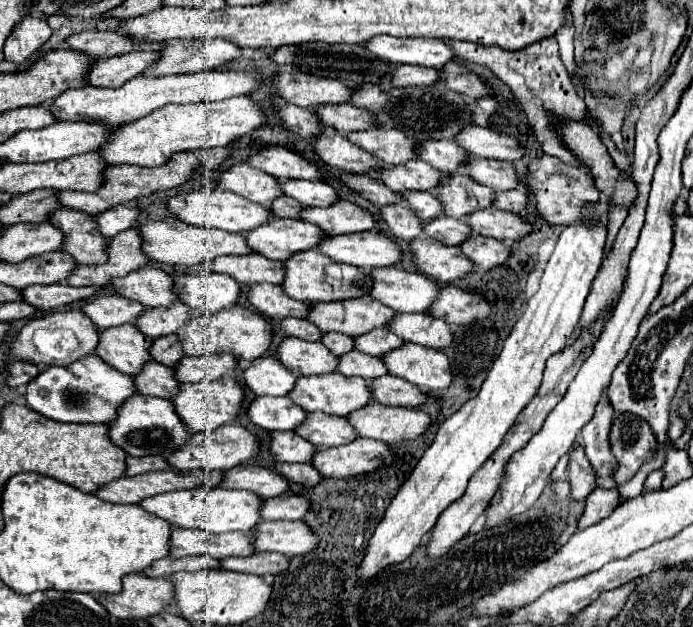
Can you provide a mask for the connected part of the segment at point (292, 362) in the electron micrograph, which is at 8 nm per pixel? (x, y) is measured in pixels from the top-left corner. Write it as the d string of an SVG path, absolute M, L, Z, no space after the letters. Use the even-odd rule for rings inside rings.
M284 338L276 350L276 358L292 370L296 376L300 374L328 374L336 370L336 356L330 354L328 348L320 346L320 342L304 342L300 338Z

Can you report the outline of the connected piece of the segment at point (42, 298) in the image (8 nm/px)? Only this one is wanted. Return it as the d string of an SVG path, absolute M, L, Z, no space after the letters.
M50 284L50 286L28 286L20 290L22 300L30 306L34 306L40 312L56 310L60 306L66 306L76 300L84 300L92 294L96 294L100 288L72 288L68 284Z

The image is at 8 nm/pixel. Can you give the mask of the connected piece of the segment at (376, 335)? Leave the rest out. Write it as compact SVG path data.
M376 328L370 334L362 334L362 336L356 336L352 340L354 340L356 350L372 354L372 356L380 356L386 350L394 350L396 346L404 344L402 338L396 338L392 332L388 332L384 328Z

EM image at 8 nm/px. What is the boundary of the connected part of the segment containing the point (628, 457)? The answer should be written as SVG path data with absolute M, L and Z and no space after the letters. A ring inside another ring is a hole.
M618 414L610 428L610 450L618 462L614 482L618 486L630 482L640 466L656 456L658 442L646 420L632 414Z

